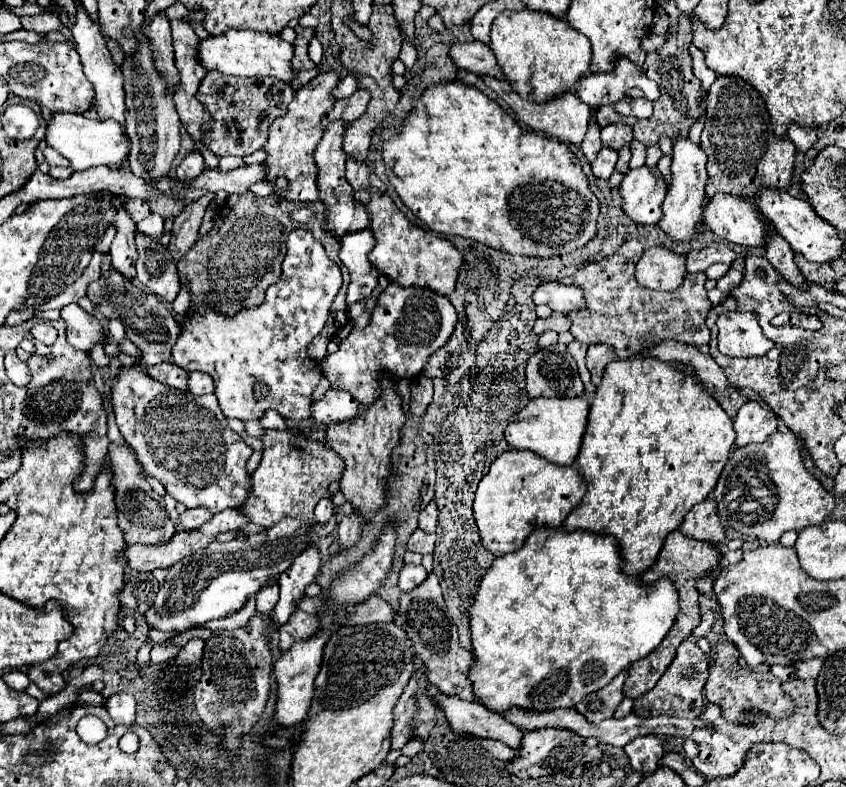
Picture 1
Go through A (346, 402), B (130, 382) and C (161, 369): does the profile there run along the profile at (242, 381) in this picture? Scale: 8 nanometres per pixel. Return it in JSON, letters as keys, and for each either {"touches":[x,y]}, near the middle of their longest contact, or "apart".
{"A":{"touches":[310,408]},"B":{"touches":[219,405]},"C":{"touches":[179,366]}}

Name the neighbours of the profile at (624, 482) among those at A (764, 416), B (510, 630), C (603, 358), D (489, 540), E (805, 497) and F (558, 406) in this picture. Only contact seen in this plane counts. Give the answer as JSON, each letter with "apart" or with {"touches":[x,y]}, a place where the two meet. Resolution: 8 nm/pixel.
{"A":{"touches":[733,430]},"B":{"touches":[606,534]},"C":{"touches":[604,370]},"D":{"touches":[581,497]},"E":{"touches":[723,469]},"F":{"touches":[583,433]}}

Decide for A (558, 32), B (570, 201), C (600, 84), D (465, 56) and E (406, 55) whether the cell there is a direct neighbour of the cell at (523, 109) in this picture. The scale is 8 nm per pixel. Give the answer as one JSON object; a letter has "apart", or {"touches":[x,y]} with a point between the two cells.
{"A":{"touches":[529,97]},"B":{"touches":[550,136]},"C":{"touches":[581,99]},"D":{"touches":[493,76]},"E":"apart"}

